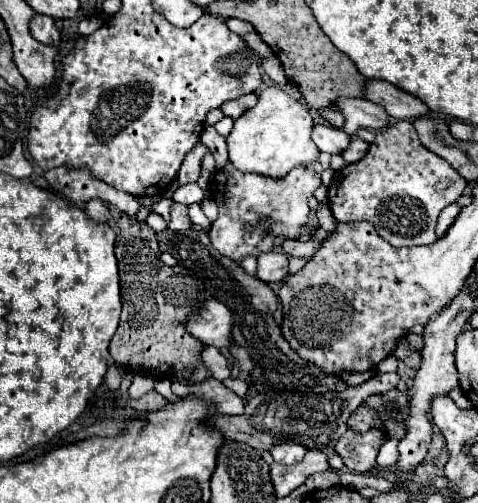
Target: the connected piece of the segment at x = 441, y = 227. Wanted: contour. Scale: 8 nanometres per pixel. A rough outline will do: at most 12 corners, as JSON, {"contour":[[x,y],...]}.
{"contour":[[454,203],[442,211],[436,225],[436,235],[444,233],[454,223],[460,207]]}

